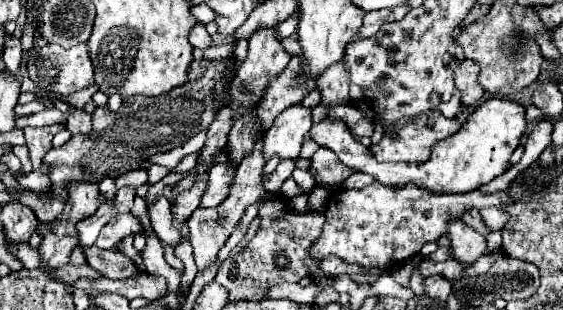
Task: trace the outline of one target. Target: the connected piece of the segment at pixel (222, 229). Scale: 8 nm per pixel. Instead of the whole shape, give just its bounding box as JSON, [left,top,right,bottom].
[189,133,265,269]

